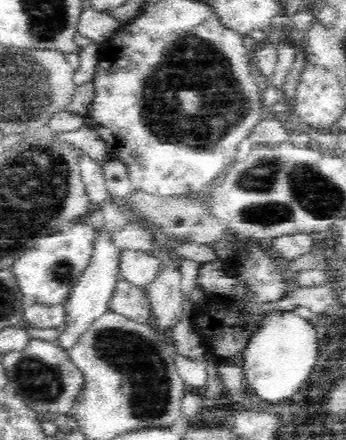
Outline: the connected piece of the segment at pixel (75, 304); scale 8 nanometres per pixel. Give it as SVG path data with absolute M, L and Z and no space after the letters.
M103 233L96 240L94 258L90 266L84 269L84 274L78 278L78 282L72 286L68 300L65 302L65 317L67 329L56 339L64 349L68 350L76 339L86 330L97 318L104 316L110 311L110 302L116 290L116 284L120 279L120 256L121 251L112 243L112 240Z

